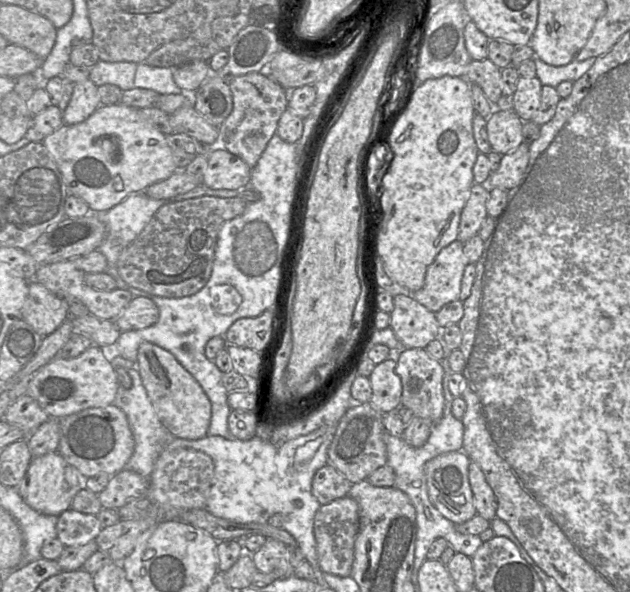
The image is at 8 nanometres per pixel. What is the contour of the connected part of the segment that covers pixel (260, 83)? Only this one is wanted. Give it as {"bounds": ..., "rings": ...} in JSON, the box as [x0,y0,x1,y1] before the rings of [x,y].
{"bounds":[218,72,289,168],"rings":[[[251,72],[234,78],[229,83],[233,108],[229,116],[218,127],[219,144],[238,156],[252,168],[255,166],[268,141],[276,133],[277,123],[287,109],[289,92],[263,72]]]}

